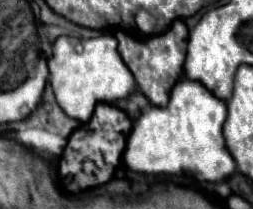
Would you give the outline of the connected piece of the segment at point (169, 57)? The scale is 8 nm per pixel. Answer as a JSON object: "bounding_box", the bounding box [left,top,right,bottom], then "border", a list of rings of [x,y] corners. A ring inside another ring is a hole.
{"bounding_box":[115,19,189,107],"border":[[[177,19],[177,21],[173,21],[173,25],[165,33],[151,35],[143,41],[139,41],[139,39],[123,33],[123,31],[117,31],[115,37],[119,41],[119,53],[125,61],[125,65],[129,67],[129,71],[133,73],[137,87],[145,93],[145,97],[153,105],[159,105],[159,107],[167,105],[173,85],[183,75],[183,61],[187,55],[187,37],[189,37],[187,25],[181,19]]]}

